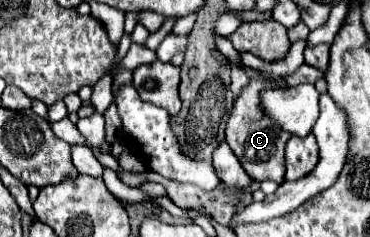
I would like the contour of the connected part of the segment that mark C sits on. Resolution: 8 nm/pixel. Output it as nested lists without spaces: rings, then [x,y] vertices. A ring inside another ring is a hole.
[[[301,65],[295,73],[285,75],[285,77],[273,77],[271,73],[259,71],[259,79],[251,79],[251,83],[237,97],[231,109],[231,117],[227,121],[225,141],[229,143],[229,147],[233,149],[233,153],[237,155],[237,159],[241,161],[243,169],[247,171],[251,179],[275,181],[281,185],[285,181],[285,143],[291,139],[291,133],[281,131],[279,125],[271,117],[265,115],[263,105],[261,105],[261,93],[273,87],[287,89],[287,87],[297,87],[299,83],[315,83],[319,77],[323,77],[321,69],[313,69],[311,65]]]

